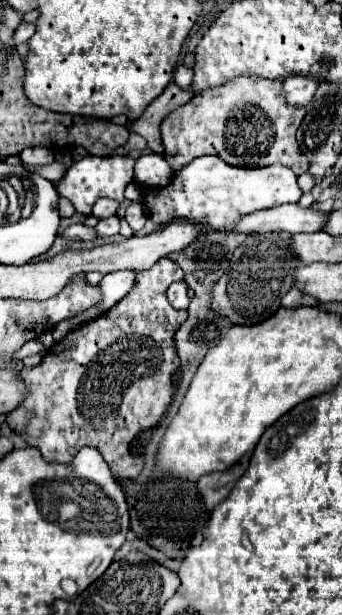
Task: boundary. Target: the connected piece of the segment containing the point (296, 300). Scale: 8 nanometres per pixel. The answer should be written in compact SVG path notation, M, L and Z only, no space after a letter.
M291 288L283 300L281 300L283 308L299 308L299 306L317 306L315 298L303 298L303 294L299 294L299 290Z

